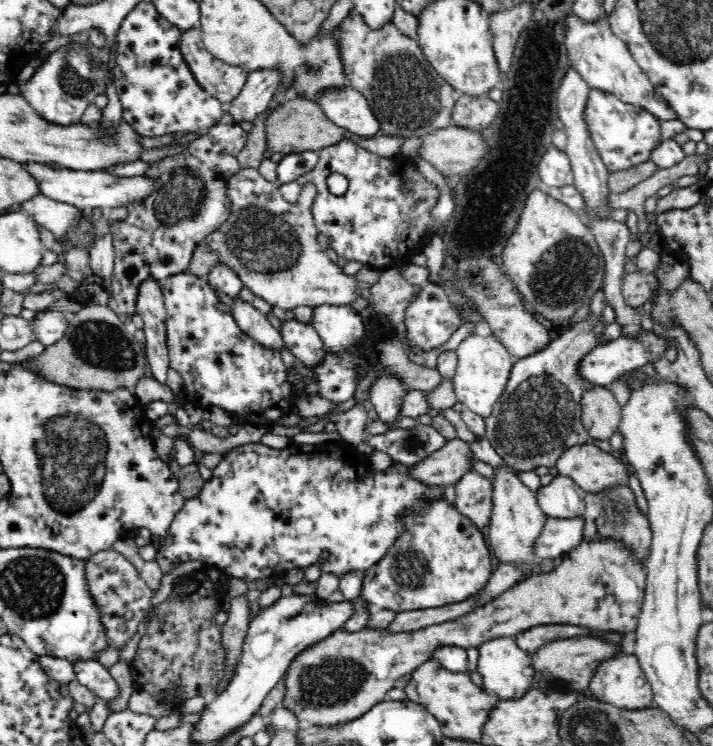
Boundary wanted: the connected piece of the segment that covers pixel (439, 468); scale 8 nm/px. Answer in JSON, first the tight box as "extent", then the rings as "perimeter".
{"extent":[409,438,474,487],"perimeter":[[[458,438],[442,447],[419,463],[409,465],[409,476],[422,484],[444,487],[455,484],[463,474],[473,470],[470,463],[474,454],[467,442]]]}

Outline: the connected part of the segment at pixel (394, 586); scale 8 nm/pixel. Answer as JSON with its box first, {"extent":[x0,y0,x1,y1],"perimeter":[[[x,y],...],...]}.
{"extent":[361,499,492,613],"perimeter":[[[432,499],[423,503],[416,503],[417,515],[414,513],[402,513],[401,520],[403,520],[403,526],[405,531],[402,531],[394,541],[394,544],[386,551],[386,554],[376,564],[373,564],[368,570],[365,570],[363,577],[361,594],[366,597],[370,606],[373,609],[392,610],[395,613],[401,613],[406,611],[418,611],[425,608],[436,608],[444,606],[445,604],[452,604],[455,602],[462,602],[471,596],[478,595],[487,585],[492,572],[492,556],[490,556],[490,550],[486,547],[486,538],[484,534],[468,517],[462,515],[455,505],[450,505],[445,499]]]}

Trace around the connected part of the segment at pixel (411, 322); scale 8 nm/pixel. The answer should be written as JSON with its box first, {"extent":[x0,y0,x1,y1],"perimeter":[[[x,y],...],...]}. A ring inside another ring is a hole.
{"extent":[405,282,463,354],"perimeter":[[[430,282],[424,285],[410,303],[405,313],[407,349],[410,354],[411,349],[416,346],[428,352],[444,344],[452,336],[452,333],[463,324],[461,314],[450,303],[448,295],[444,293],[444,288],[440,284]]]}

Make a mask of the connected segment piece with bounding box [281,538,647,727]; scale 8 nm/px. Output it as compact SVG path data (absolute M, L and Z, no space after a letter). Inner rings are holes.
M611 538L598 542L582 541L574 550L566 553L549 573L534 574L506 590L484 606L471 613L442 624L430 625L415 631L388 631L388 629L362 629L348 632L336 629L330 636L310 645L300 656L294 658L286 672L286 694L281 705L294 712L303 725L334 726L358 719L374 705L386 700L394 683L405 675L414 673L424 662L433 658L436 648L442 646L476 647L494 637L514 637L519 632L546 624L571 624L600 631L624 633L623 650L635 653L633 642L637 618L642 608L647 579L647 567L636 560L625 544Z

